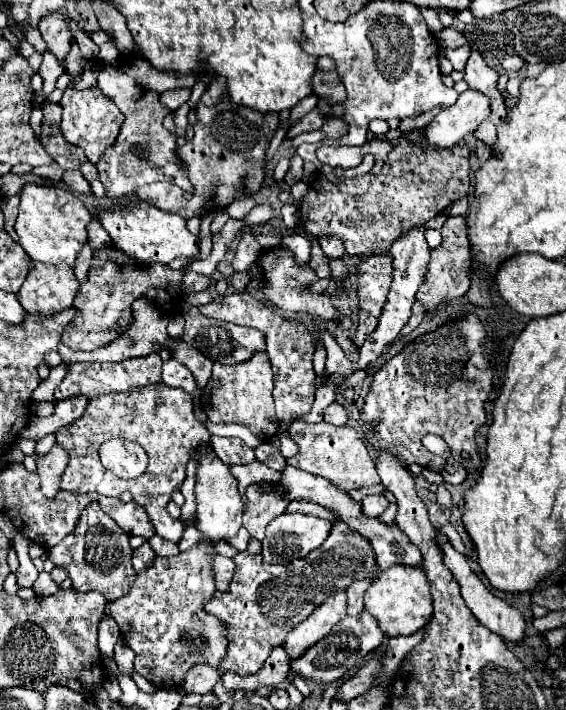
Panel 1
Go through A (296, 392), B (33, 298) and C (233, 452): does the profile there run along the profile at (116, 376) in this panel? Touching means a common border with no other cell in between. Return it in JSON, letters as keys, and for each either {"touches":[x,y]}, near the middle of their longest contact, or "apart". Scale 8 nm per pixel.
{"A":"apart","B":"apart","C":"apart"}

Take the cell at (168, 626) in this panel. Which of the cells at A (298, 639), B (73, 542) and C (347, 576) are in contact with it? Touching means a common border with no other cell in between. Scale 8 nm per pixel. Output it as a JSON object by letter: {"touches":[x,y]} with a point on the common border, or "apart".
{"A":"apart","B":{"touches":[127,591]},"C":{"touches":[223,634]}}

